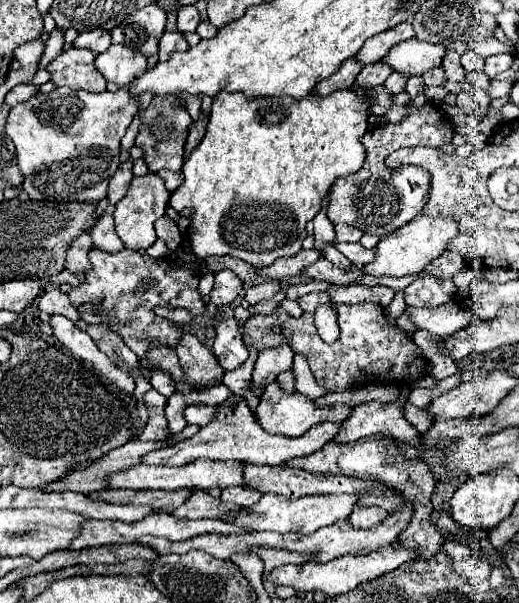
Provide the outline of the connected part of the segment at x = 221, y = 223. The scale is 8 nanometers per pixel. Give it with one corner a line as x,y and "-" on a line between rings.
361,86
361,90
339,90
329,96
311,92
301,100
291,96
249,100
245,94
219,92
213,98
207,134
183,164
185,182
169,198
169,204
177,212
187,206
195,210
189,224
195,256
205,260
213,254
229,254
263,268
277,258
297,254
307,236
305,224
321,210
321,202
333,182
363,166
365,148
359,138
369,128
367,118
373,104
371,96
375,96
375,92
367,86

